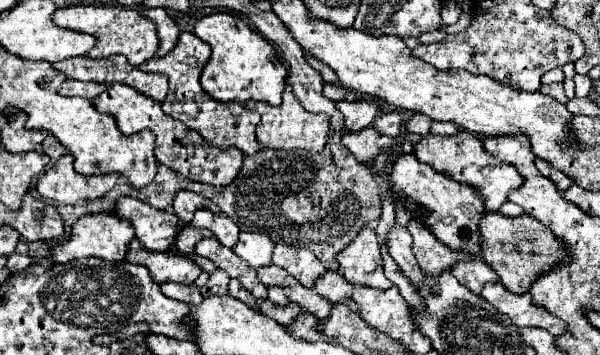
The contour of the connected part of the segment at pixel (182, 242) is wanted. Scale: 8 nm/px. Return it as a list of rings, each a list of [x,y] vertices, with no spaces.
[[[185,226],[185,228],[181,230],[181,234],[177,236],[177,240],[179,240],[179,244],[177,244],[179,252],[181,252],[183,256],[193,258],[193,256],[195,256],[195,242],[199,242],[201,238],[203,238],[203,236],[201,236],[201,232],[199,232],[197,228]]]

